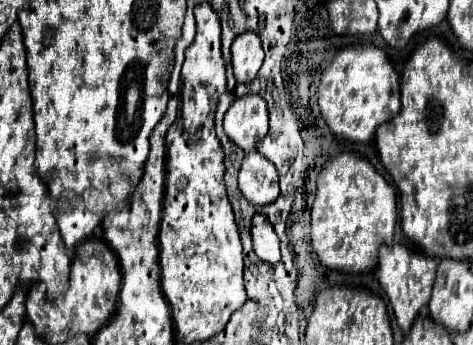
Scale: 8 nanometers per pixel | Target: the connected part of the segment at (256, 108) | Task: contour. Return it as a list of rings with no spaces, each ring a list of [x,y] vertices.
[[[254,94],[238,98],[224,116],[224,130],[234,146],[242,148],[246,154],[254,152],[268,134],[268,110],[264,98]]]

